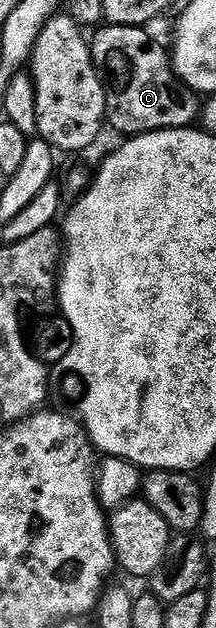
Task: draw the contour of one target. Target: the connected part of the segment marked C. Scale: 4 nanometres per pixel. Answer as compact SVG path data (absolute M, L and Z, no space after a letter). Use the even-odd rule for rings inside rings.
M106 24L91 37L93 66L105 92L105 116L124 135L183 129L199 117L198 94L180 84L171 70L171 57L145 27Z

